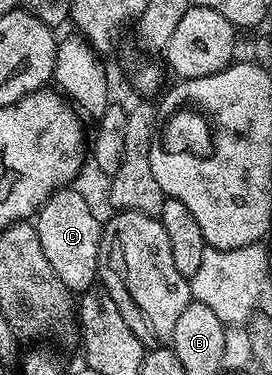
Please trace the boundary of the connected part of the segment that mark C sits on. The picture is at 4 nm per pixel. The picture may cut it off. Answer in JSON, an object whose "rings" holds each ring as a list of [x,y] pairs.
{"rings":[[[67,186],[51,192],[36,213],[36,227],[44,258],[56,270],[56,278],[64,282],[71,293],[81,294],[95,287],[98,276],[98,251],[102,248],[102,228],[90,209],[90,204],[77,192],[77,187]]]}

